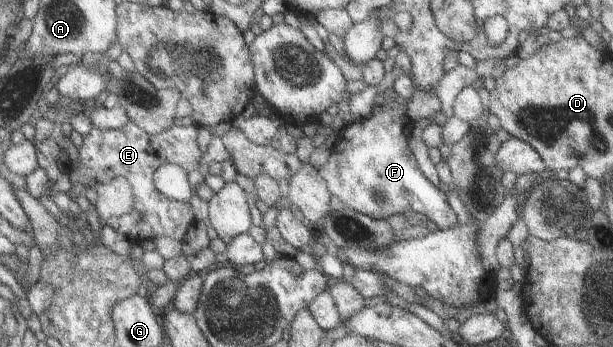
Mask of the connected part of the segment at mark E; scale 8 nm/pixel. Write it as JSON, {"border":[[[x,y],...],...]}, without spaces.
{"border":[[[133,123],[119,129],[93,128],[84,137],[80,148],[80,158],[74,162],[74,169],[69,173],[73,184],[93,186],[95,182],[111,183],[117,178],[127,178],[135,192],[133,212],[121,217],[112,217],[106,224],[119,233],[124,233],[129,240],[152,240],[157,236],[186,240],[189,230],[196,224],[197,216],[191,202],[177,201],[158,190],[155,174],[167,164],[183,166],[187,171],[201,168],[203,150],[199,146],[199,130],[192,126],[171,126],[159,134],[149,134]]]}

